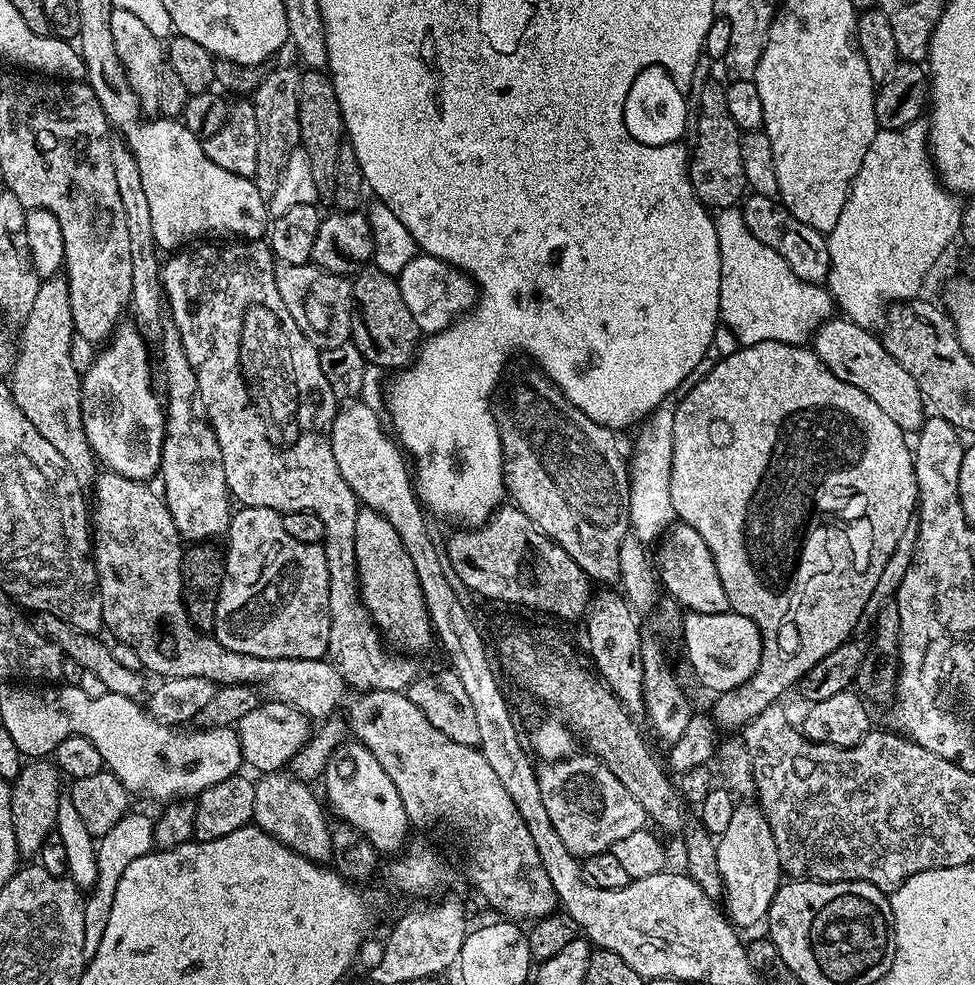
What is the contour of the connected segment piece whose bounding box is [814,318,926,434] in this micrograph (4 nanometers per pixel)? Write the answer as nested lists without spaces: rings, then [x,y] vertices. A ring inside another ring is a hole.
[[[833,318],[824,321],[816,329],[814,351],[818,354],[818,358],[822,358],[822,362],[826,362],[826,366],[831,372],[838,374],[838,378],[842,378],[842,382],[850,382],[850,386],[858,386],[858,390],[862,390],[862,394],[867,394],[892,421],[898,422],[898,426],[905,434],[919,433],[926,419],[926,401],[918,390],[918,382],[914,382],[914,378],[910,378],[910,374],[906,374],[906,370],[902,370],[900,363],[886,351],[883,339],[879,335],[872,335],[876,334],[858,326],[853,320]]]

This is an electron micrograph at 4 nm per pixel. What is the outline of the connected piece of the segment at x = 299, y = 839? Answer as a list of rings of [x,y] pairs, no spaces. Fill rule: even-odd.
[[[288,770],[265,772],[259,779],[255,781],[252,824],[263,832],[270,833],[278,842],[282,842],[300,856],[305,856],[307,860],[328,862],[332,852],[334,856],[334,845],[330,819],[328,820],[320,806],[321,797],[316,797],[307,783],[297,779]]]

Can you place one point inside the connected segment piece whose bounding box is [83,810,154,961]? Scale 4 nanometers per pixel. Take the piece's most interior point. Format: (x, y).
(131, 838)

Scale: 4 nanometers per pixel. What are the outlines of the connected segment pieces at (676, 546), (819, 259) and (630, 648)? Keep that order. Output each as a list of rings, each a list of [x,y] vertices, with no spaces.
[[[676,522],[673,523],[666,532],[664,532],[659,544],[657,545],[658,554],[656,558],[657,577],[661,587],[666,588],[665,592],[671,599],[675,600],[681,607],[687,611],[701,614],[720,614],[730,610],[729,599],[726,597],[726,590],[722,587],[722,580],[718,575],[718,568],[714,565],[713,555],[710,554],[710,548],[701,537],[698,530],[692,526]]]
[[[749,195],[743,201],[742,211],[748,232],[754,234],[760,242],[766,242],[794,270],[798,278],[802,278],[808,284],[823,285],[828,278],[828,241],[825,233],[819,227],[802,222],[794,218],[788,209],[780,203],[779,199],[771,196]]]
[[[604,590],[601,596],[599,593],[591,601],[586,613],[586,621],[588,620],[588,652],[592,655],[593,661],[591,660],[591,663],[594,665],[600,679],[604,681],[604,685],[619,698],[620,703],[628,709],[629,713],[637,714],[636,712],[638,712],[640,714],[644,712],[644,653],[646,645],[644,645],[643,638],[640,637],[640,628],[636,625],[638,616],[632,605],[624,599],[619,591],[608,591],[612,590]]]

